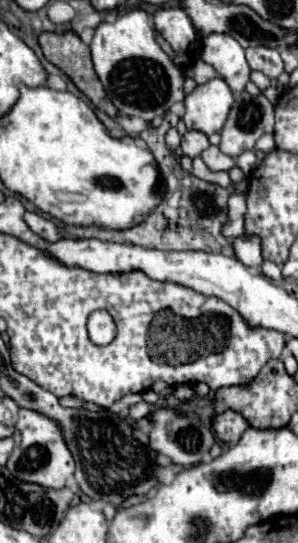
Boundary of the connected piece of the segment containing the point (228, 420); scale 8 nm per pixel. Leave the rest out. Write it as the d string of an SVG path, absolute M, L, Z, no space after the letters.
M226 411L222 415L216 415L212 421L212 431L218 437L218 441L226 443L226 445L234 445L238 443L238 439L242 437L242 433L248 429L246 419L236 413L236 411Z

